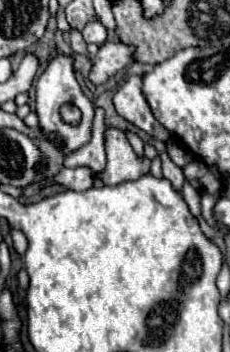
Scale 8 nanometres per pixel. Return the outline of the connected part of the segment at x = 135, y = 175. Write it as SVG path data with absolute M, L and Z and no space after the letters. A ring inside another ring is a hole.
M109 129L105 133L105 151L107 151L107 169L101 179L105 185L125 183L129 179L139 179L143 171L149 171L151 161L139 159L129 145L125 133L117 129Z

